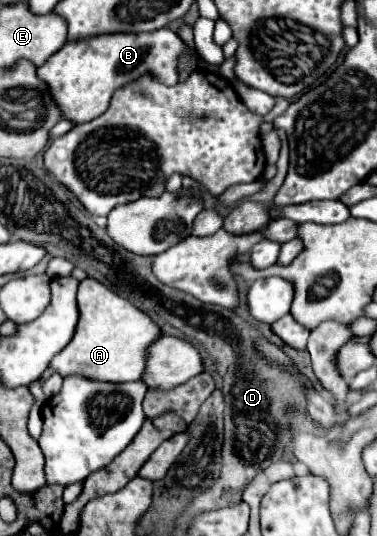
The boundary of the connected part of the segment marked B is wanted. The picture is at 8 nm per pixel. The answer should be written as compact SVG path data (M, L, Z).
M169 28L141 34L99 34L77 42L65 42L57 54L37 68L37 74L43 82L49 82L49 90L53 90L53 98L61 102L65 118L73 124L81 124L101 116L107 110L113 92L143 74L153 74L167 86L177 84L177 58L181 52L185 52L185 46Z

